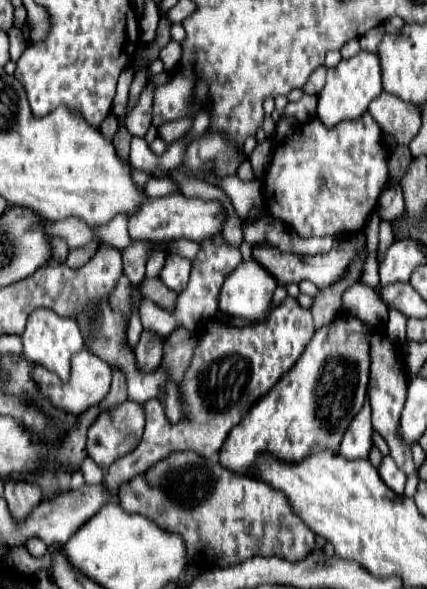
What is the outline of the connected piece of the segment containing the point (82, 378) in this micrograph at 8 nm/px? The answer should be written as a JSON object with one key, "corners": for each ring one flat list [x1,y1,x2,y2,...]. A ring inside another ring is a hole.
{"corners":[[82,348,78,354,74,354,72,376,68,382,60,382,60,378,54,372,50,372,42,366,38,366,38,370,34,370,34,374,38,374,38,382,42,382,42,394,46,394,50,398,50,402,54,402,54,406,62,406,62,410,74,410,74,414,84,412,90,406,96,406,108,394,110,382,112,382,110,364,86,348]]}

